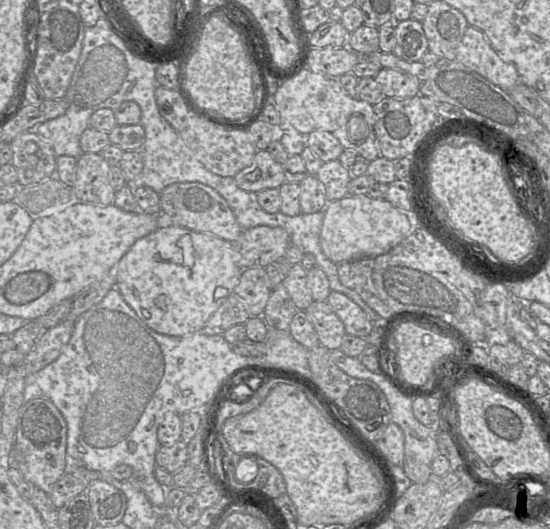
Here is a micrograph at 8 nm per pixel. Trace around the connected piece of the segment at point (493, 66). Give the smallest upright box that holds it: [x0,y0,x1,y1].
[455,26,521,91]

